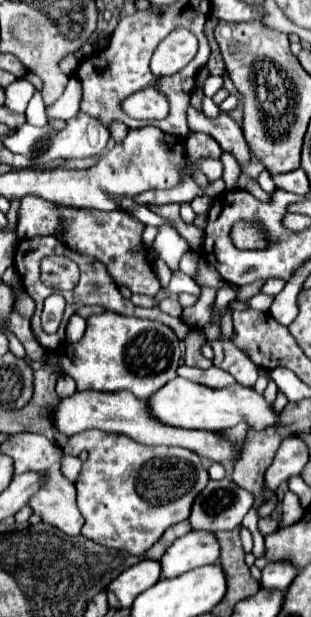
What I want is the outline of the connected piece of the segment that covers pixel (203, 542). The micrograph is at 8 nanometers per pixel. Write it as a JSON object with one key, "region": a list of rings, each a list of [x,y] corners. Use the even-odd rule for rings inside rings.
{"region":[[[191,531],[179,537],[161,557],[161,577],[177,577],[195,567],[217,563],[219,541],[211,531]]]}

